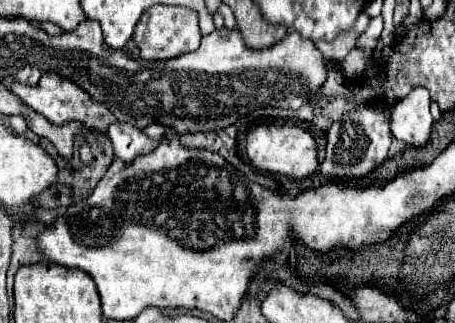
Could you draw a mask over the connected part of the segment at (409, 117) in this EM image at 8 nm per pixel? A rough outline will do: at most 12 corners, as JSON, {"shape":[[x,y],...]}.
{"shape":[[429,92],[391,106],[391,132],[409,146],[429,140]]}

